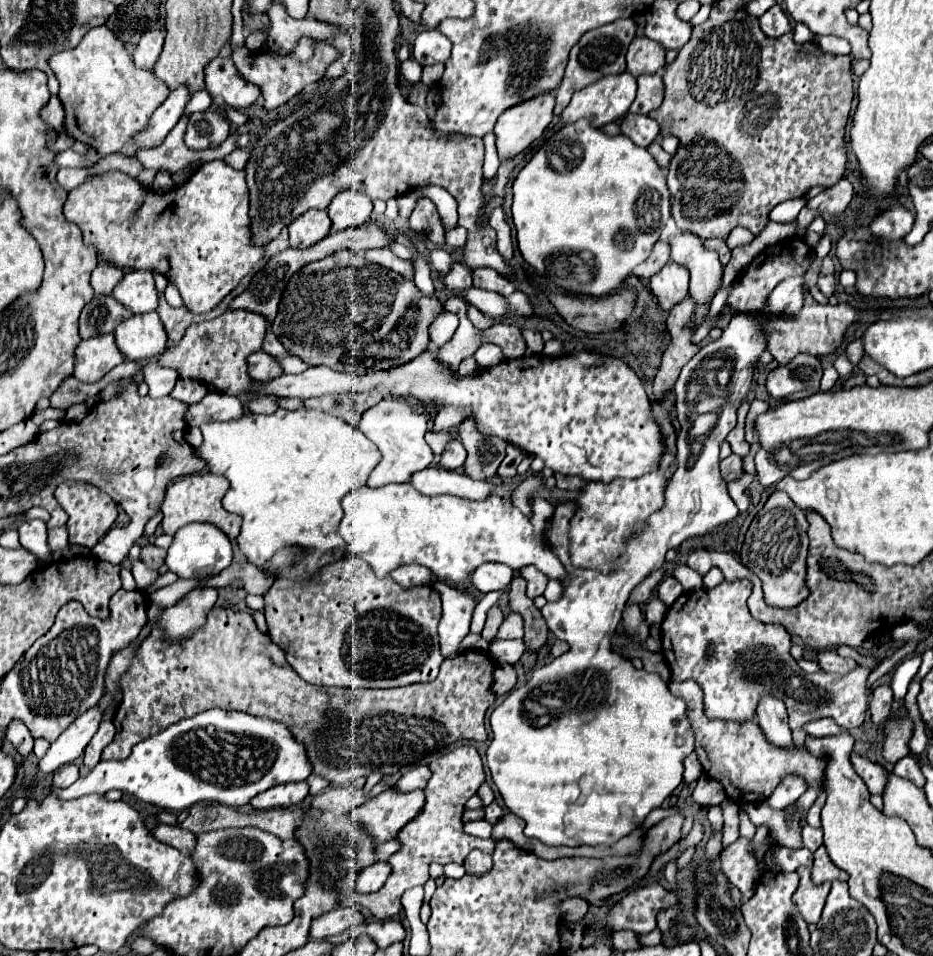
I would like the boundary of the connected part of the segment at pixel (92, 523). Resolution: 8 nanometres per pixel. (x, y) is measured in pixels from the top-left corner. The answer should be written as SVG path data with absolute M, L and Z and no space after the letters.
M60 484L56 498L70 514L66 524L70 536L102 538L118 518L116 502L92 484Z

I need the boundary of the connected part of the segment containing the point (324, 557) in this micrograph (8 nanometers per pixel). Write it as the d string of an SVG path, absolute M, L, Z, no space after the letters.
M276 410L274 414L252 414L246 412L238 422L204 422L200 424L204 444L198 448L200 456L206 460L212 474L222 474L230 480L230 490L226 492L222 504L226 510L242 516L242 530L236 538L238 548L244 558L254 562L258 568L268 562L276 550L286 544L312 548L314 552L304 554L304 558L290 568L282 570L282 576L302 580L310 578L324 564L332 562L330 552L342 548L342 538L338 536L338 526L344 516L342 500L346 492L366 484L368 474L380 460L380 452L374 442L366 440L360 428L350 426L346 420L326 414L322 410Z

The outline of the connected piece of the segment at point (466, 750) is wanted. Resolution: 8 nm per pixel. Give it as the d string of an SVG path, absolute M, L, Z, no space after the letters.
M468 745L452 748L446 751L444 756L430 762L430 770L432 770L432 778L428 780L424 788L426 802L422 810L396 836L396 840L400 842L400 850L394 852L388 860L392 868L390 878L376 894L364 894L364 896L358 894L358 898L354 898L354 902L366 906L378 920L390 920L398 916L398 912L402 910L402 902L400 902L402 894L408 888L424 884L430 878L428 870L432 862L442 864L442 866L450 862L462 864L472 850L482 850L484 854L494 852L494 840L482 840L482 838L466 834L464 820L462 820L468 798L476 794L476 790L486 778L478 750Z

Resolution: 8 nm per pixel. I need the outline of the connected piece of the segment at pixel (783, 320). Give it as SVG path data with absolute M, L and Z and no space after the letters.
M806 290L806 298L804 298L804 306L798 314L794 314L794 318L790 320L788 316L770 316L766 320L766 334L768 334L768 350L772 352L774 360L778 364L786 364L790 362L796 354L806 352L812 356L822 356L822 354L830 354L834 352L840 342L842 342L842 334L846 332L846 328L854 322L854 318L860 314L862 310L840 302L836 306L830 304L818 304L810 292Z

